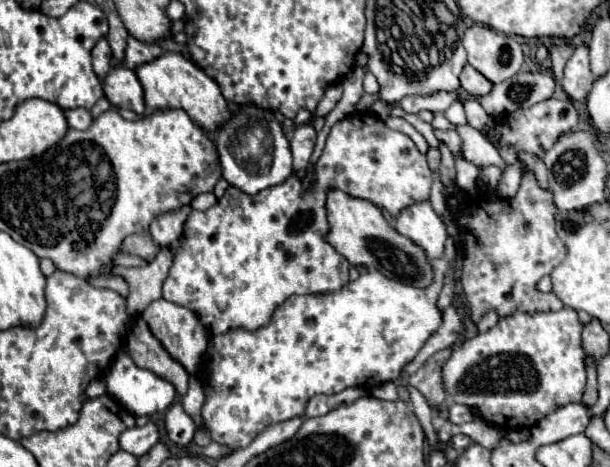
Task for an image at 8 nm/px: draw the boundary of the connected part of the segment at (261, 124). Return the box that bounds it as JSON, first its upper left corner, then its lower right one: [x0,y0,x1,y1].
[213,103,293,195]

